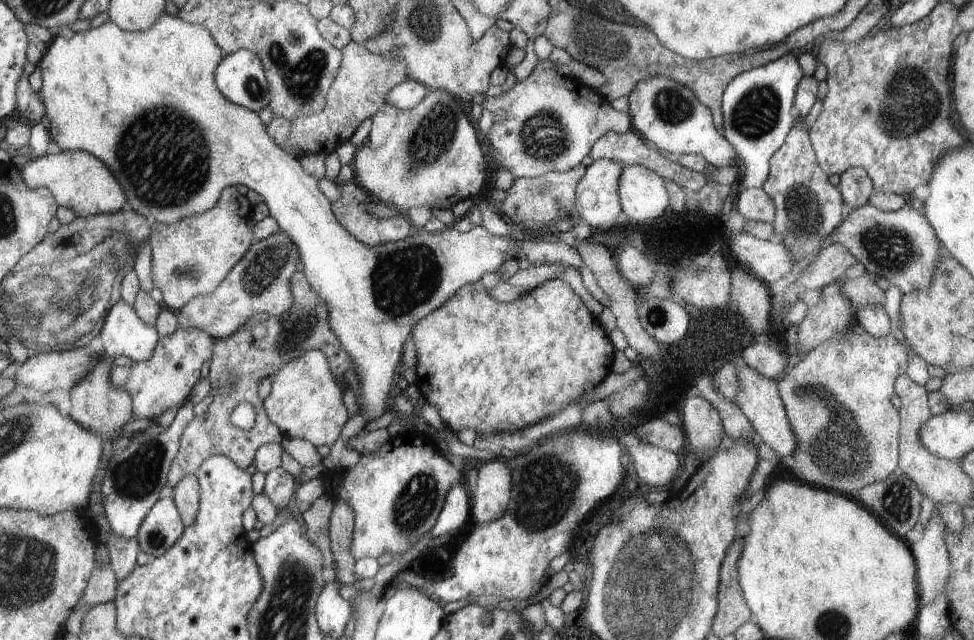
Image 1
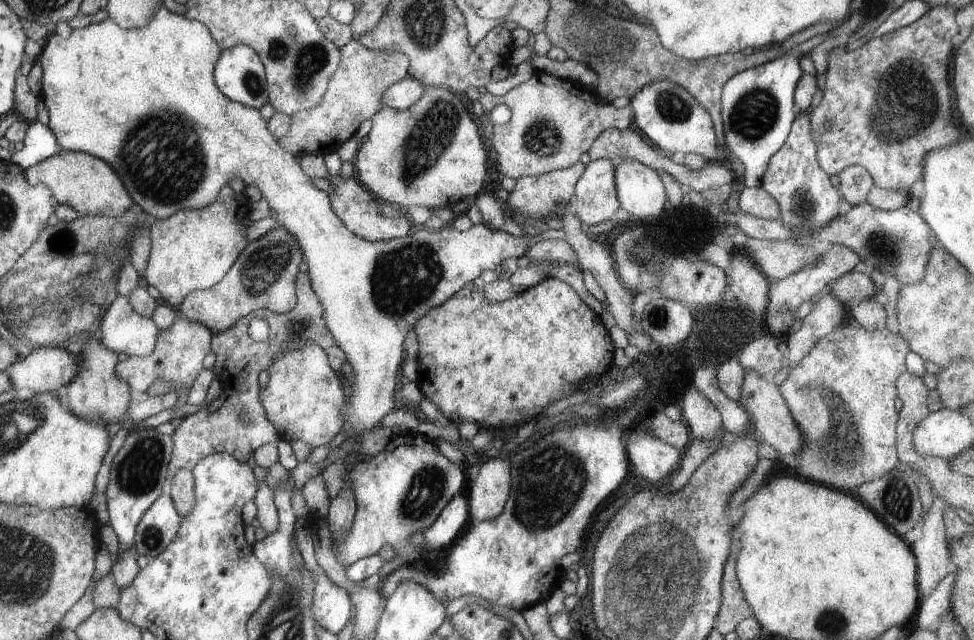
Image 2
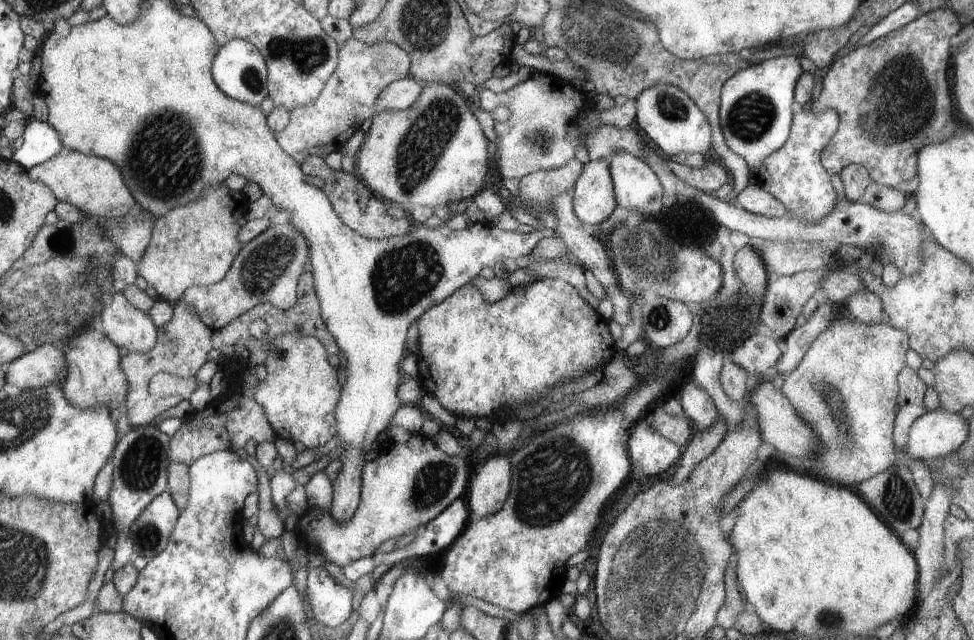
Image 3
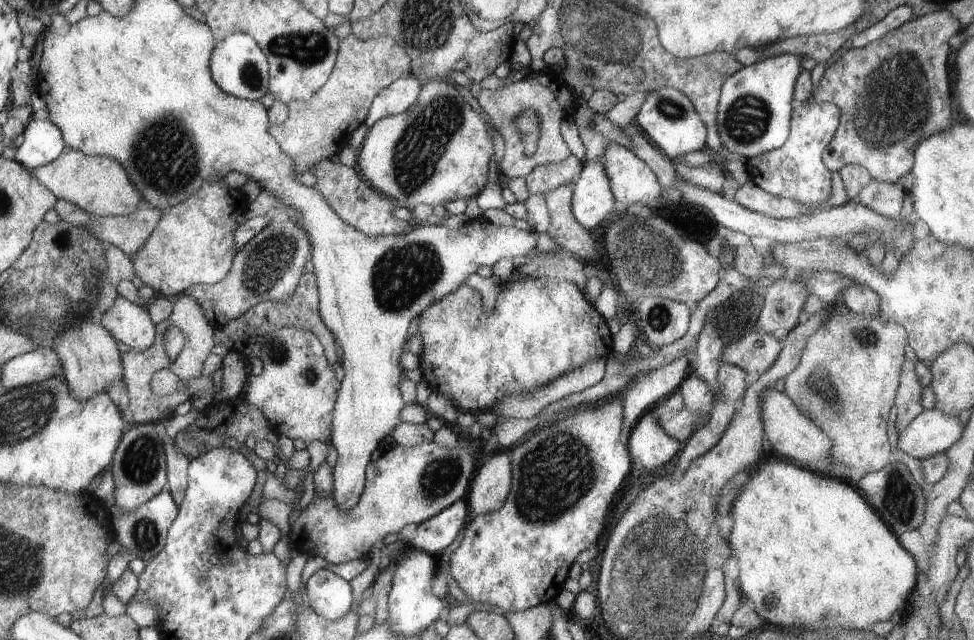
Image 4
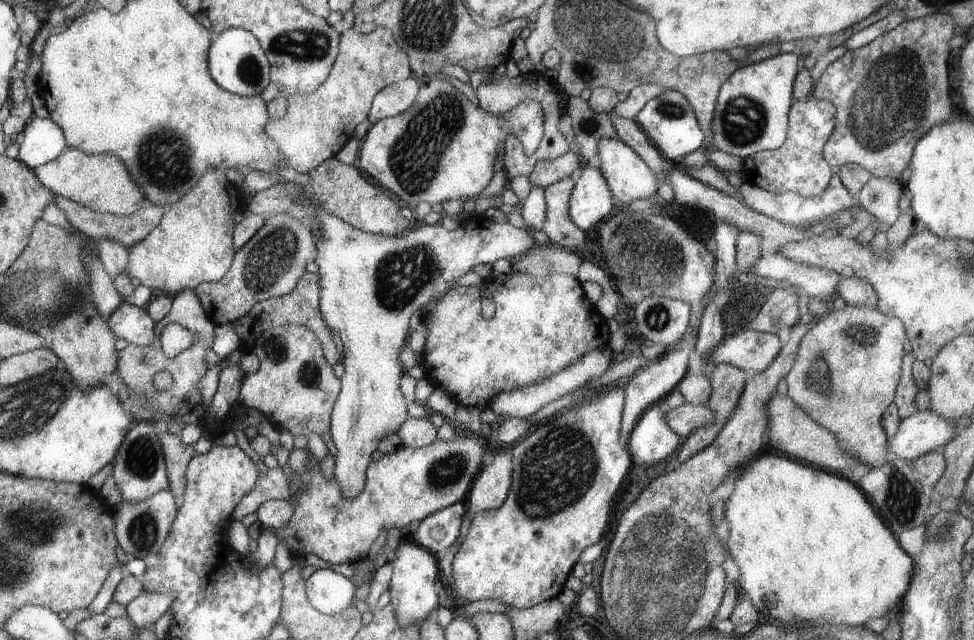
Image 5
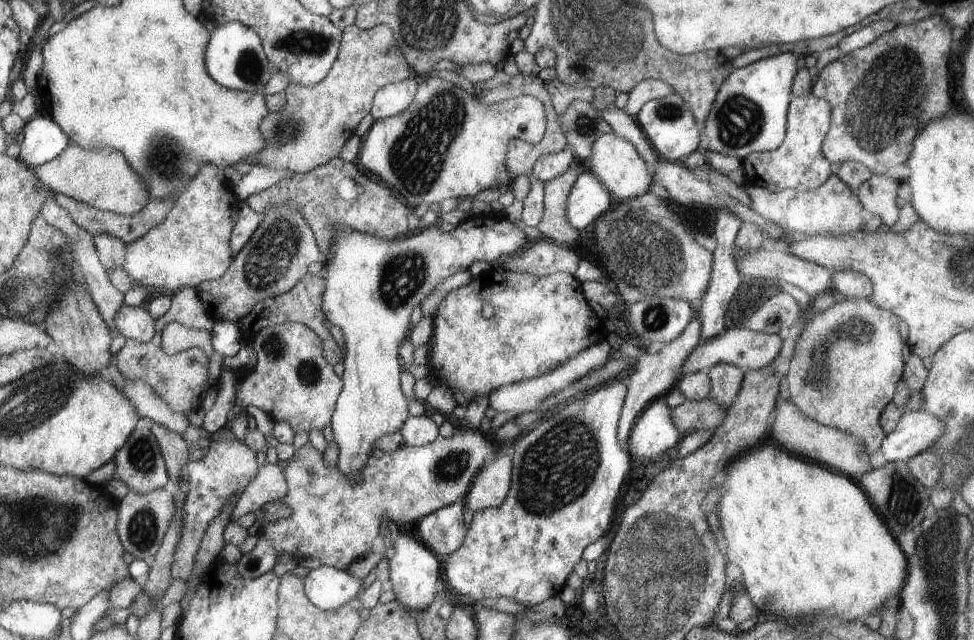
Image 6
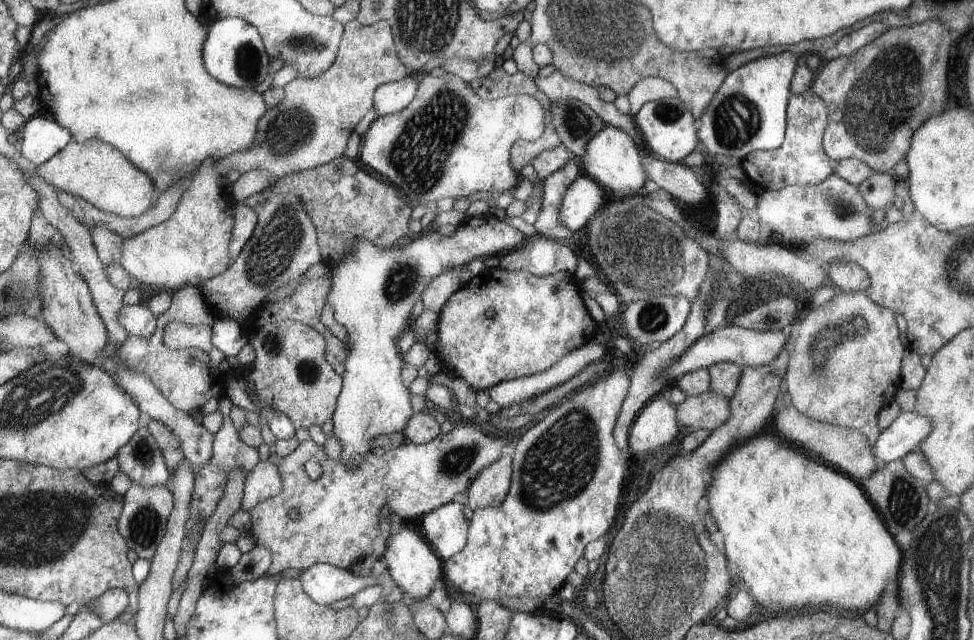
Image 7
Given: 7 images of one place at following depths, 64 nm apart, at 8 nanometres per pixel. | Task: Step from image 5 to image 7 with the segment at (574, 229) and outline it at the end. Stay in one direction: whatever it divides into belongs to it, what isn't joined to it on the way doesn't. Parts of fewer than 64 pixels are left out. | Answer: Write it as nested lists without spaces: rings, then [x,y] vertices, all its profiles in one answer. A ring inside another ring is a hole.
[[[571,158],[561,170],[557,170],[553,176],[543,180],[543,204],[533,224],[537,236],[545,236],[549,240],[567,244],[573,232],[563,228],[561,218],[559,218],[559,208],[561,208],[567,188],[579,176],[581,176],[581,162],[579,158]]]

